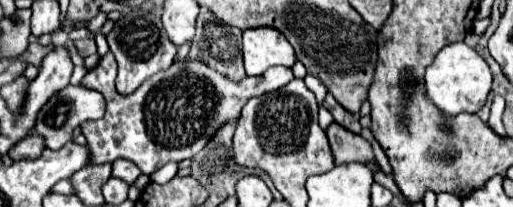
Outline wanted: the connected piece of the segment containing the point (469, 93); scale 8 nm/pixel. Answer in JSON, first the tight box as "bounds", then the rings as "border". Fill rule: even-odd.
{"bounds":[425,43,491,117],"border":[[[451,43],[427,67],[425,89],[429,99],[447,117],[455,117],[459,113],[477,113],[485,105],[487,93],[491,89],[491,69],[473,47],[465,43]]]}

